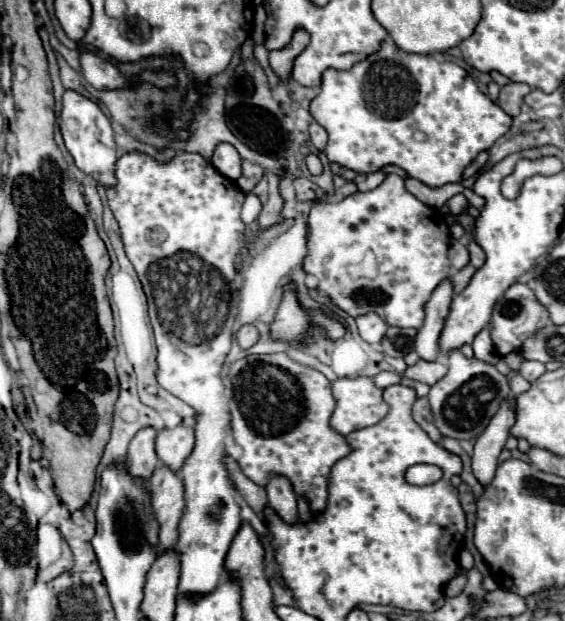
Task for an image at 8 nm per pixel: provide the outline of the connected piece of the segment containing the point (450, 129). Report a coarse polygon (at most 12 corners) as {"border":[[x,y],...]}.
{"border":[[390,37],[326,69],[328,161],[462,181],[512,119]]}

